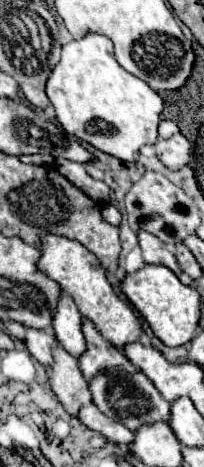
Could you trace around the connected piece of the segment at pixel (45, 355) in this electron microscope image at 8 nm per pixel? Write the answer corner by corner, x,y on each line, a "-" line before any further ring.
26,328
26,336
24,336
24,346
26,350
42,364
48,366
48,362
52,362
52,354
50,348
56,344
56,340
52,338
52,330
38,330
38,328

